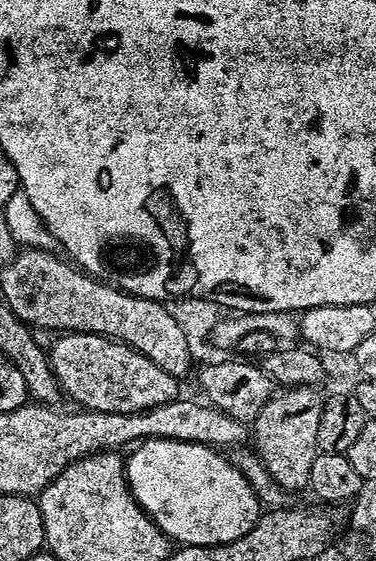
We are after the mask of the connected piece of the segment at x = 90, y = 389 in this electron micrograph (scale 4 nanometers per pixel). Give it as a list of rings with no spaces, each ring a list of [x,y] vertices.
[[[64,332],[59,335],[60,339],[50,346],[50,365],[60,382],[61,391],[73,398],[77,407],[85,410],[101,410],[111,414],[134,414],[137,410],[155,411],[156,406],[167,407],[168,403],[176,401],[177,379],[169,371],[158,368],[154,360],[150,360],[142,352],[128,346],[124,342],[102,334],[78,334]]]

